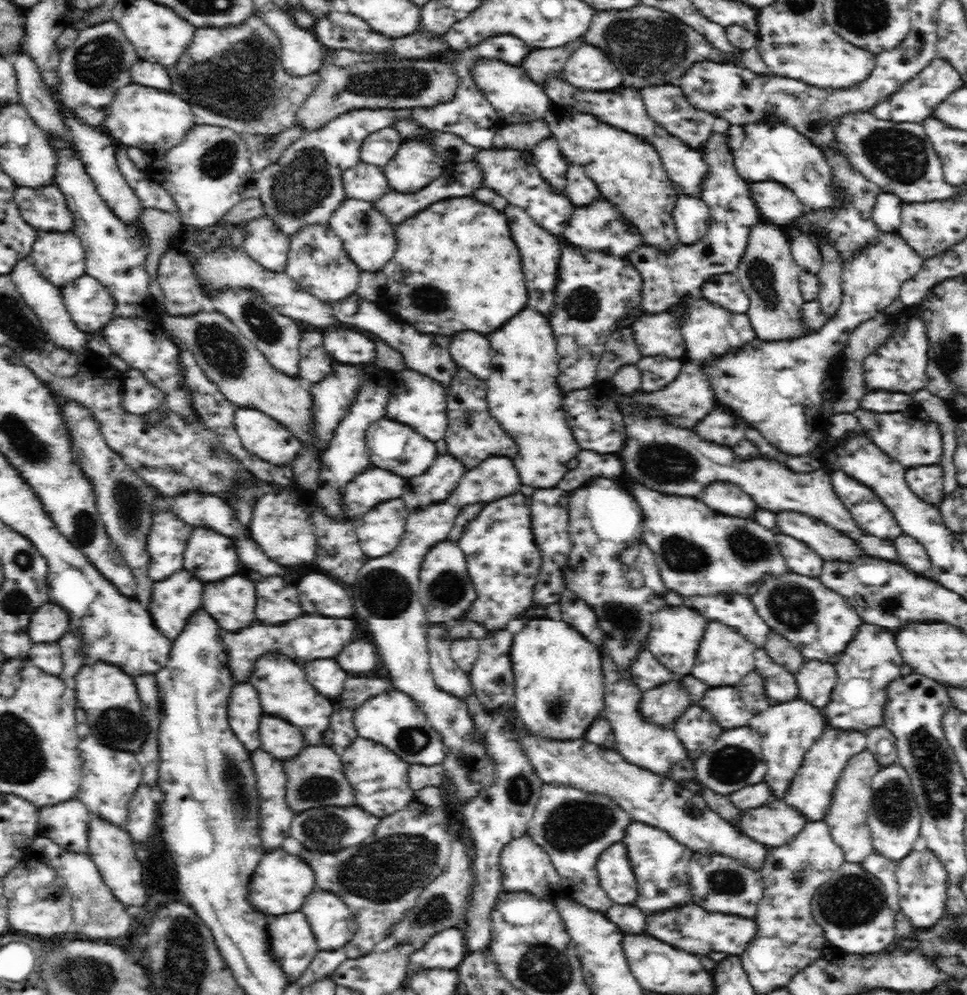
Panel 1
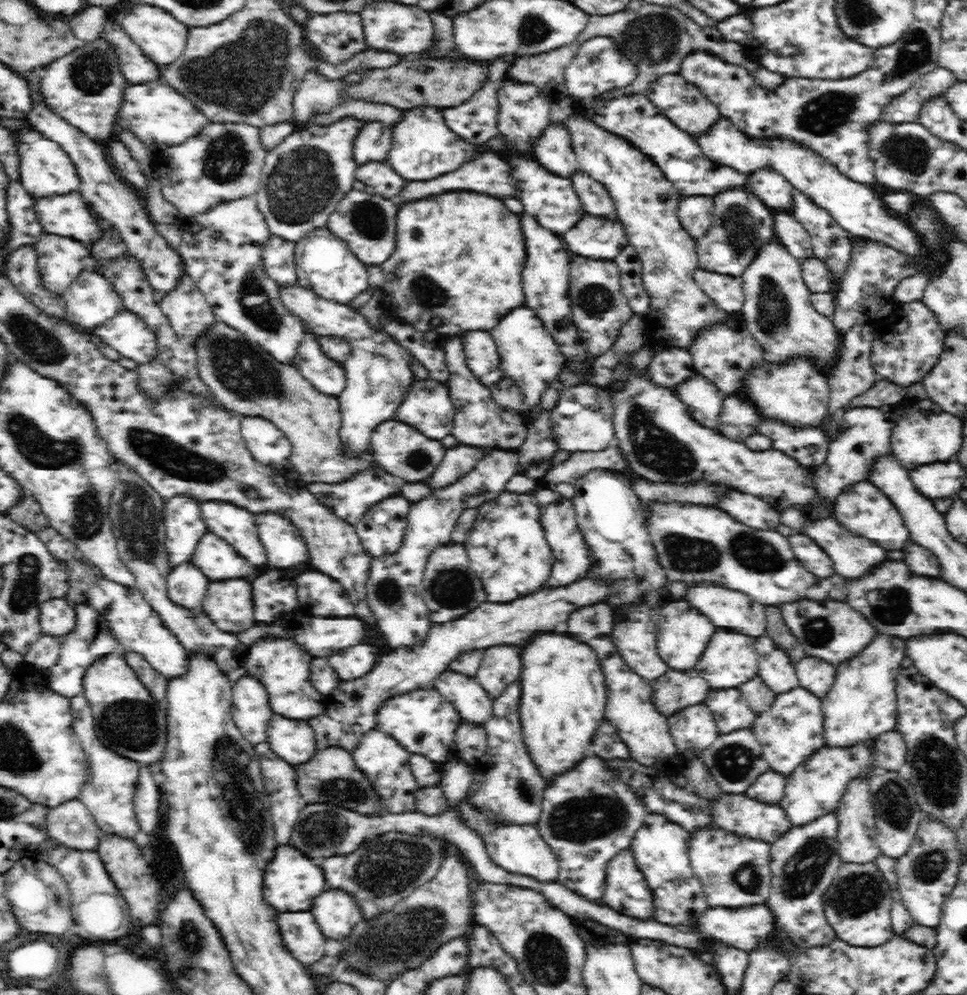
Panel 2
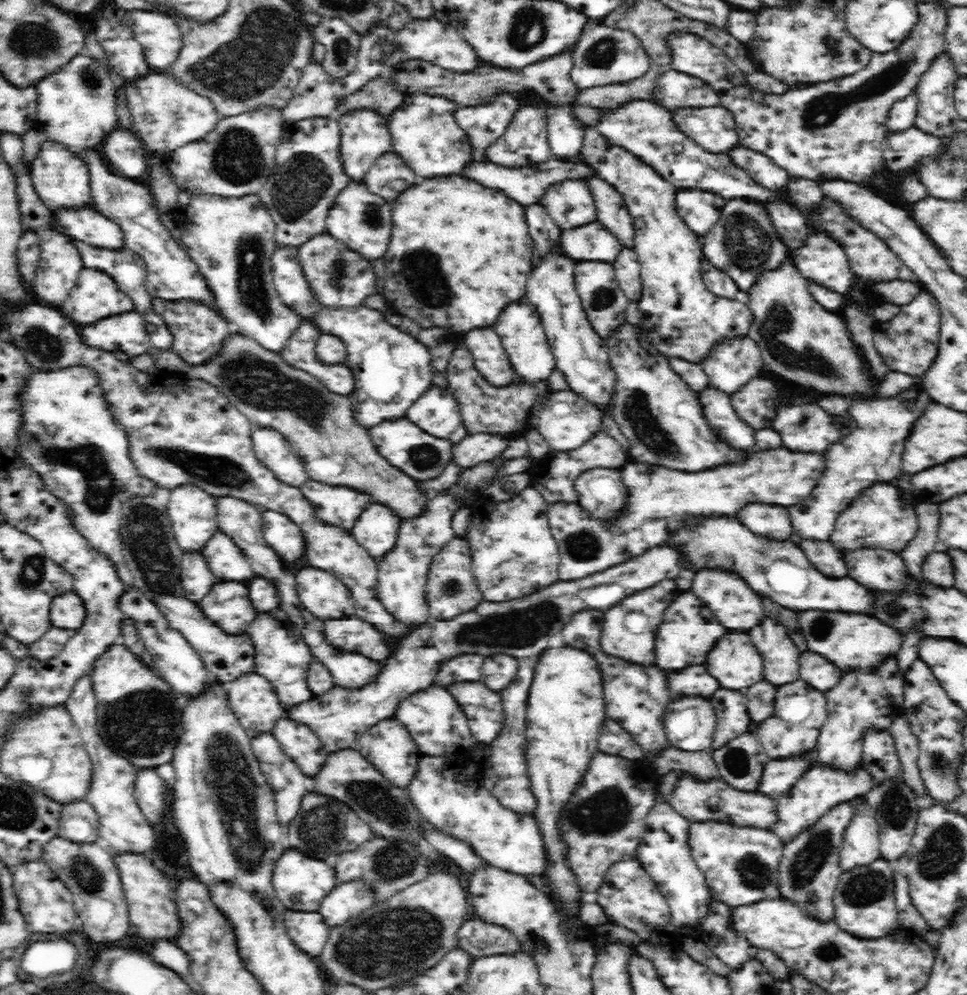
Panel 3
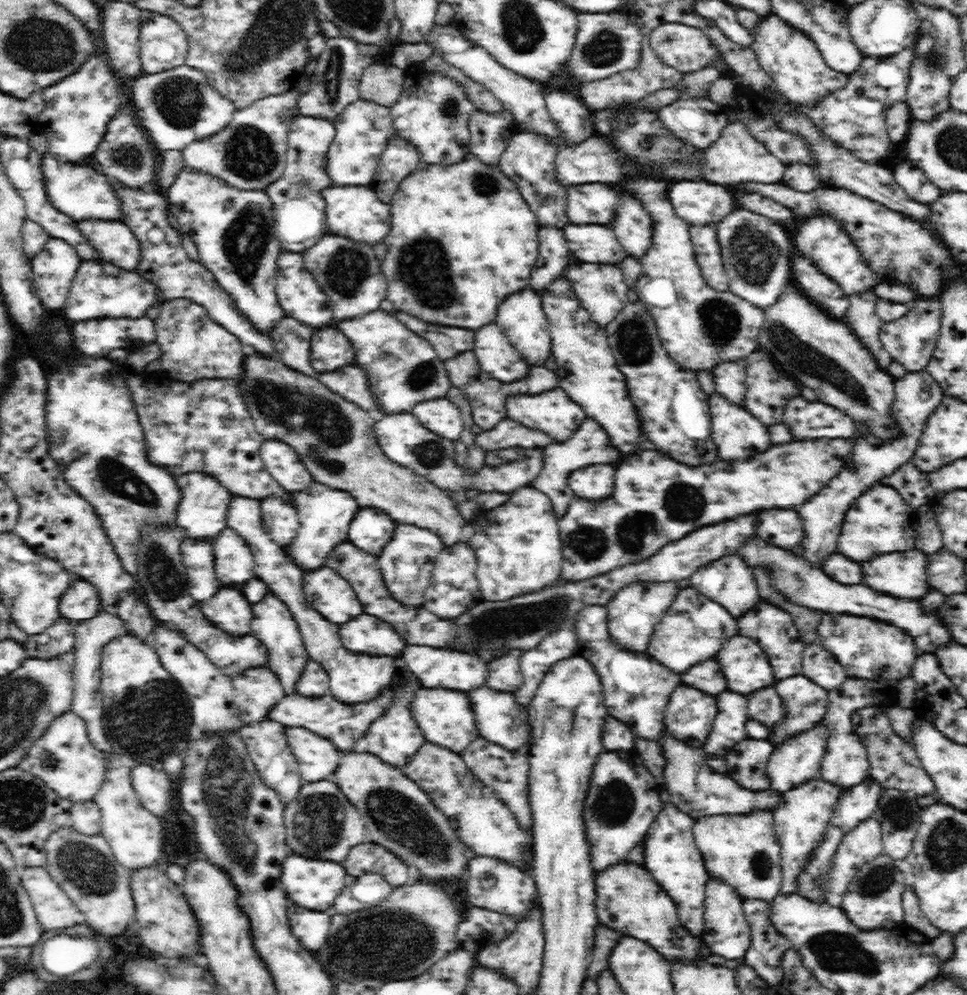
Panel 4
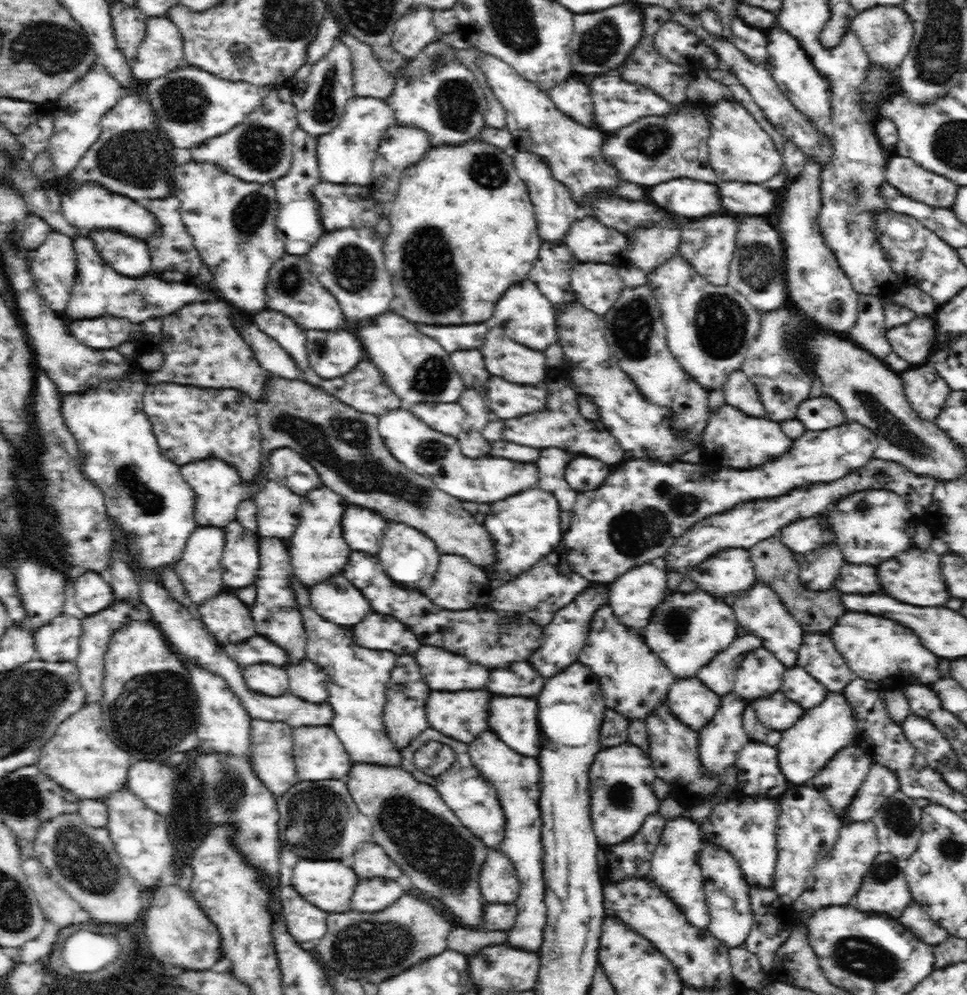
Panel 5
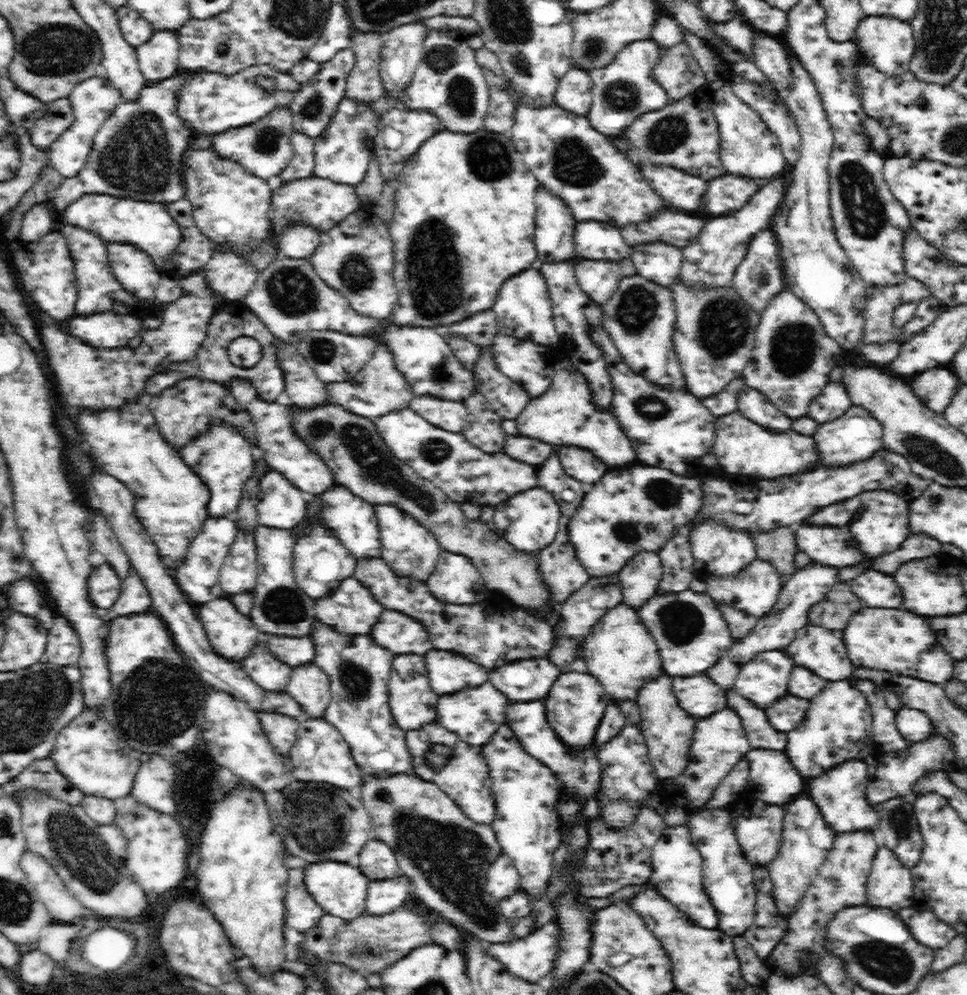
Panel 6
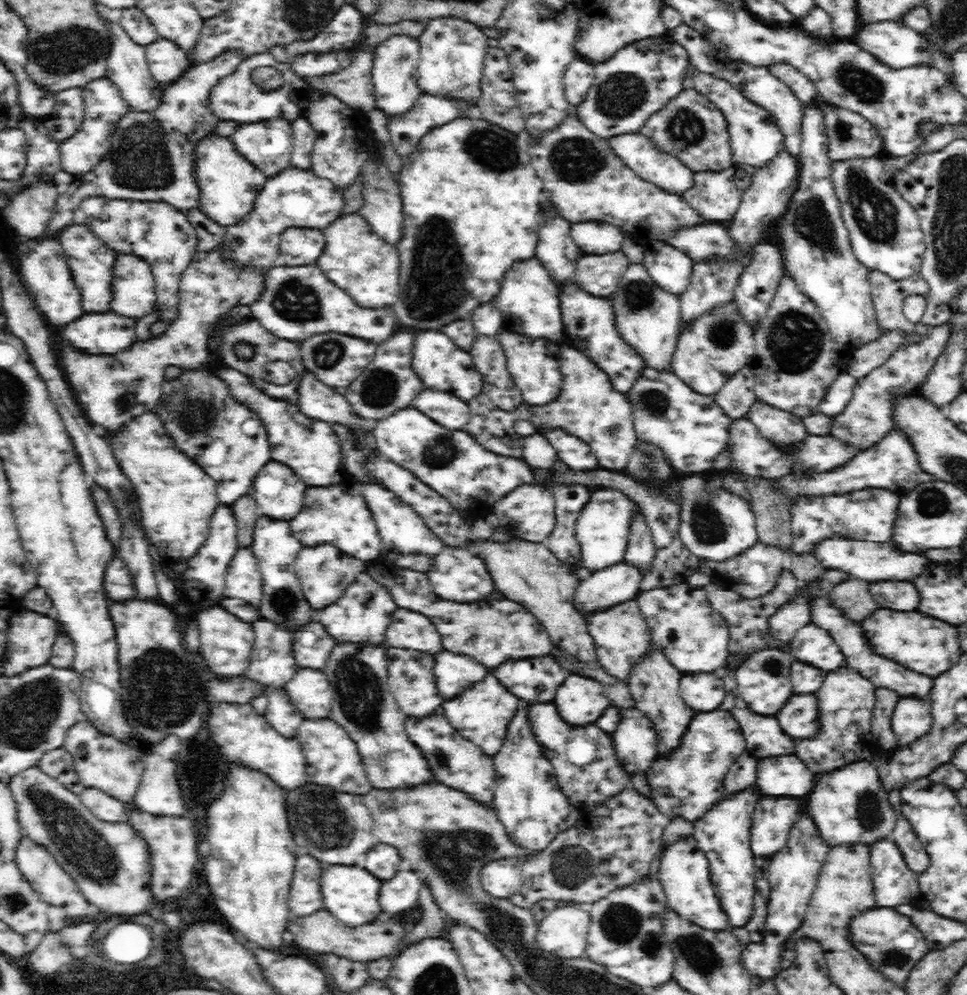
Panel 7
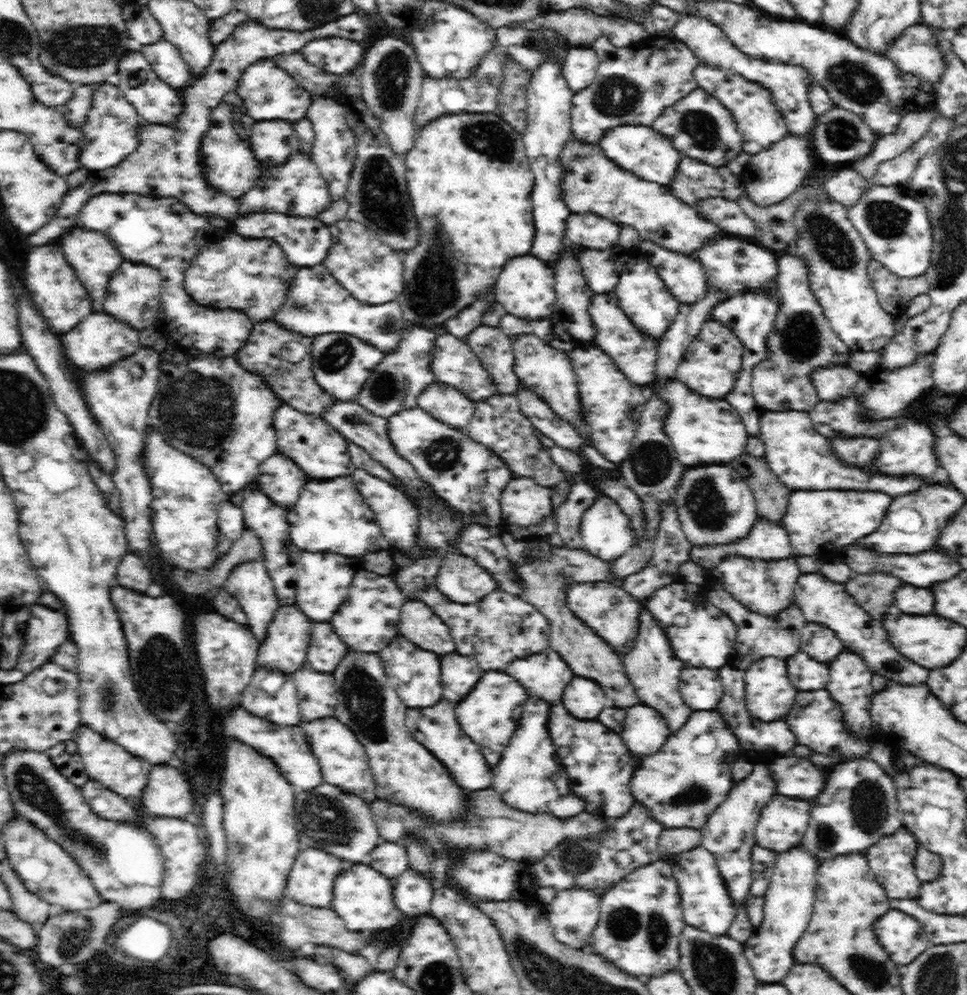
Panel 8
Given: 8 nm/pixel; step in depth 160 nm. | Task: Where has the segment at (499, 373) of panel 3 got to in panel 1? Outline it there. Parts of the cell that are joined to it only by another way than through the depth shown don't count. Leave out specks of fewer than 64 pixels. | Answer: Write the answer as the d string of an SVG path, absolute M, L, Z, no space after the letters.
M460 332L450 342L450 354L454 362L479 380L490 378L490 342L478 332Z

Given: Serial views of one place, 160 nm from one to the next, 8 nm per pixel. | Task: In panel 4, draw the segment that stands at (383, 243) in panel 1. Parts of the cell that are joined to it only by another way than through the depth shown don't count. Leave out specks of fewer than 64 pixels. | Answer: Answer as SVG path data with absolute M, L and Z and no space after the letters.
M369 184L332 186L325 188L322 196L326 203L325 223L330 234L370 247L384 242L391 229L391 206L382 202Z

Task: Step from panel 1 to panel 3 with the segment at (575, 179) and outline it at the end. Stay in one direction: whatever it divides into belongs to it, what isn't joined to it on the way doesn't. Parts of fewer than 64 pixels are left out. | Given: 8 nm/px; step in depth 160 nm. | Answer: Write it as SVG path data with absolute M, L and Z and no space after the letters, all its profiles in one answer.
M596 176L584 179L584 181L589 185L593 195L598 222L613 232L624 247L632 247L634 244L633 217L625 207L625 200L622 199L621 193L609 181Z

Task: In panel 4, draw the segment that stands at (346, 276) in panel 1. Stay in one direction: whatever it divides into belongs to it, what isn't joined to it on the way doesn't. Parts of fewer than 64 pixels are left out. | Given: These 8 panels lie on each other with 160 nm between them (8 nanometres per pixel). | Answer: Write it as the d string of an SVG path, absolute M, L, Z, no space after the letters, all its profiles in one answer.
M326 234L306 252L302 252L302 256L305 268L328 297L333 318L337 322L378 310L380 302L387 298L388 287L381 274L381 264L375 258L372 247L368 245L359 245L348 238Z

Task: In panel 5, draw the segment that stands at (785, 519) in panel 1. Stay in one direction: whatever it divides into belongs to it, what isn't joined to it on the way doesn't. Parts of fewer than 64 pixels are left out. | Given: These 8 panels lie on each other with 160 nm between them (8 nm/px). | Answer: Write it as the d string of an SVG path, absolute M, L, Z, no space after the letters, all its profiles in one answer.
M914 548L906 550L878 566L878 580L882 580L884 592L900 602L914 606L942 606L950 600L950 594L940 578L940 558L934 552L922 552Z

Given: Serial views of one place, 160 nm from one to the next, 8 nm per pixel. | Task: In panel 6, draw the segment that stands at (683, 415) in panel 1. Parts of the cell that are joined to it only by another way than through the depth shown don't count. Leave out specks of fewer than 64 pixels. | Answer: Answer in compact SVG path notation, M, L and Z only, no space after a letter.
M739 410L717 417L716 430L718 436L714 438L714 455L718 458L718 466L730 474L777 479L813 470L821 462L812 436L798 434L794 429L786 432L768 430L746 418Z

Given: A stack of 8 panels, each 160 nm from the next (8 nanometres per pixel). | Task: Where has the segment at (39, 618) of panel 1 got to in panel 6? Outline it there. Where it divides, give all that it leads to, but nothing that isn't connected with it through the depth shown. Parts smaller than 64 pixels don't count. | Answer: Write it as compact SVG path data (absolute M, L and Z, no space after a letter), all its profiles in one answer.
M101 565L94 568L88 580L89 599L98 608L110 608L121 595L121 577L112 565Z

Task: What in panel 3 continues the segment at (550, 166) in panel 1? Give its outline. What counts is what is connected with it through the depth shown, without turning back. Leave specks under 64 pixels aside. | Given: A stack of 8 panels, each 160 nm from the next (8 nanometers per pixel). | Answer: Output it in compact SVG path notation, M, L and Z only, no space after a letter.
M546 104L550 156L574 160L585 138L584 124L573 115L572 104Z

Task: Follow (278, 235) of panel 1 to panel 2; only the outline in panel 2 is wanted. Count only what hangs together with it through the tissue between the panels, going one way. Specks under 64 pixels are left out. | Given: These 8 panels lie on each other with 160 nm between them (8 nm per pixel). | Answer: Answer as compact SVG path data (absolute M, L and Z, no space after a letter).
M271 235L262 247L261 257L266 275L278 286L286 288L297 284L295 243Z

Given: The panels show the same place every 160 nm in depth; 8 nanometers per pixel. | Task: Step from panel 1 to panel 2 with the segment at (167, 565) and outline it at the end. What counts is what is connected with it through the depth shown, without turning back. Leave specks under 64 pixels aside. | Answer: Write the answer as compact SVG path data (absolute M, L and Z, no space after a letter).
M189 496L166 500L163 521L169 564L174 568L188 563L208 530L201 519L201 501Z

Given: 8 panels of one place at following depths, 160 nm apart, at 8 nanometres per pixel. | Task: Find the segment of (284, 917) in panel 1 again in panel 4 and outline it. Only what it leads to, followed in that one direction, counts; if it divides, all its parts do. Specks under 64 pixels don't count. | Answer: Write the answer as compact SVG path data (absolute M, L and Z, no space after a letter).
M290 902L287 908L291 933L308 950L320 950L330 932L329 912L316 912Z

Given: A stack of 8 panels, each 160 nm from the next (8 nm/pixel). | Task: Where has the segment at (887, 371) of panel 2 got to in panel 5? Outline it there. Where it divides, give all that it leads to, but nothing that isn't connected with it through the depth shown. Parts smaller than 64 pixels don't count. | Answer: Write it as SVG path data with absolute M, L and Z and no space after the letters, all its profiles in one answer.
M916 316L910 323L890 328L886 332L886 339L894 353L908 361L912 368L929 364L929 356L936 348L935 342L935 318L934 316Z

